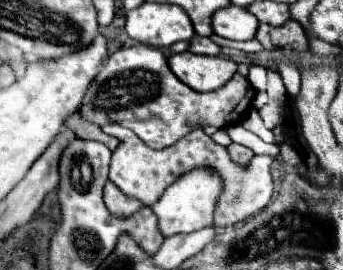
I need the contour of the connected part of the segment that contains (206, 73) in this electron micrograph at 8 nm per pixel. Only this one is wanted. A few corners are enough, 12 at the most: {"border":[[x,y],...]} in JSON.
{"border":[[171,54],[169,68],[197,92],[227,84],[237,62]]}

